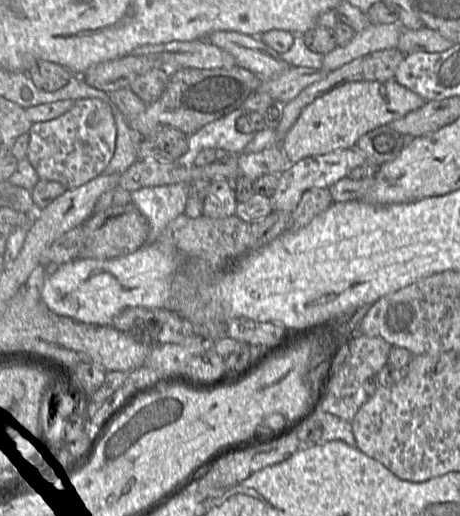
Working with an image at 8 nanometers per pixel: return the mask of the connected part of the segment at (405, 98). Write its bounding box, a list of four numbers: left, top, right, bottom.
[280,79,426,163]

